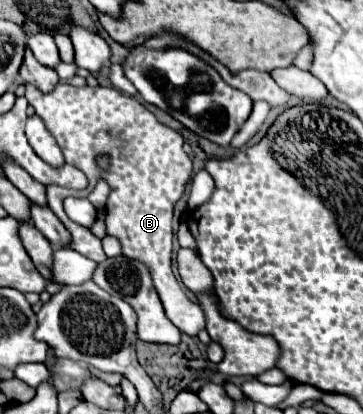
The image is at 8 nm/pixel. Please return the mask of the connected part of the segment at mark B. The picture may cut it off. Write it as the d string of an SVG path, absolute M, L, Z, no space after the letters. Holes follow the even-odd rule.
M26 84L26 100L34 106L36 114L44 120L48 132L58 142L66 164L82 168L88 176L86 190L68 190L60 186L48 186L48 206L62 220L62 224L72 232L72 250L102 262L106 254L102 252L102 240L96 238L90 228L74 224L64 208L62 200L66 196L88 196L94 190L98 178L110 182L110 198L106 210L106 228L110 236L122 242L122 254L134 260L142 260L150 272L158 296L164 304L166 316L188 336L198 336L206 328L206 318L200 304L192 302L178 286L172 271L174 204L182 198L188 180L192 178L192 160L182 150L184 138L160 124L150 110L146 110L134 96L126 96L116 88L76 88L70 84L58 84L52 92L44 94L36 86ZM98 154L110 156L110 170L104 172L96 166L94 158Z

